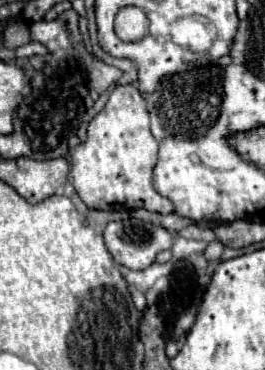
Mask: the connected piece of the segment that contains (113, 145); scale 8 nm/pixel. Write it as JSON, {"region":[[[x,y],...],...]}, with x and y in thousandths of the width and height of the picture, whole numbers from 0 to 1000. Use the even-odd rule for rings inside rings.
{"region":[[[442,230],[381,305],[343,322],[313,392],[260,403],[268,478],[291,527],[336,565],[502,570],[555,565],[608,581],[653,576],[645,538],[600,527],[577,505],[577,451],[592,435],[592,381],[562,354],[555,278],[509,230]]]}

